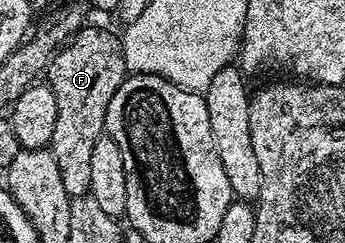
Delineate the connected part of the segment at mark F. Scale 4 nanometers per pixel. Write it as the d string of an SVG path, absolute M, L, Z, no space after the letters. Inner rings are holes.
M85 26L56 53L46 73L46 83L54 90L54 98L58 101L58 123L54 126L54 138L50 151L54 162L58 162L58 170L62 174L62 186L66 186L66 194L70 198L87 196L90 190L90 161L94 142L105 135L106 110L110 106L110 98L118 94L118 86L122 86L125 76L129 75L124 57L124 46L119 35L107 32L104 28Z

